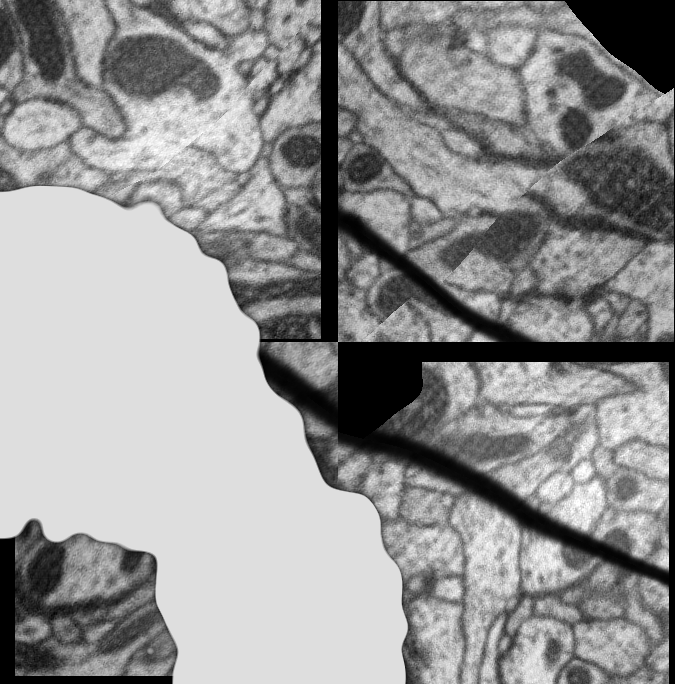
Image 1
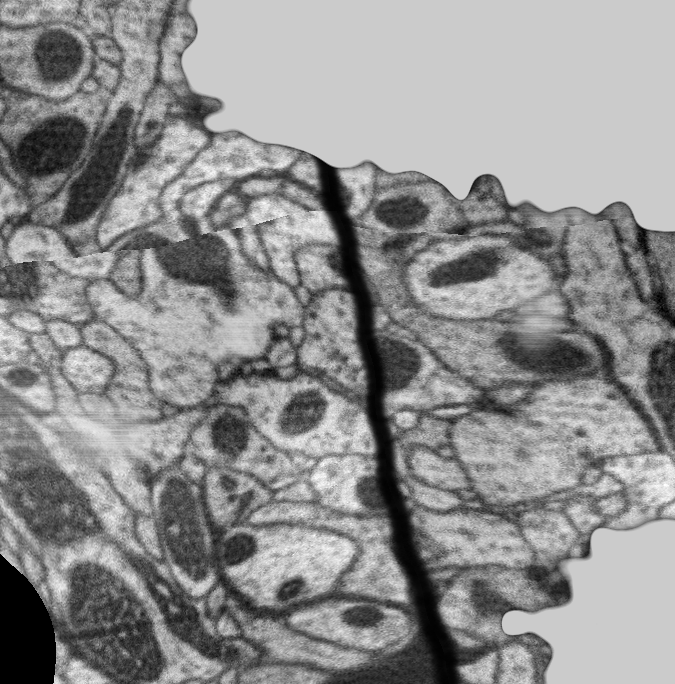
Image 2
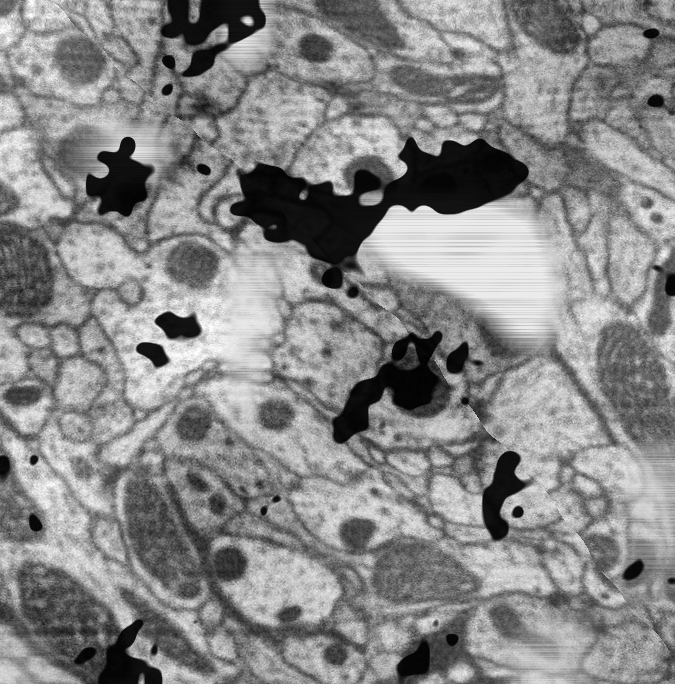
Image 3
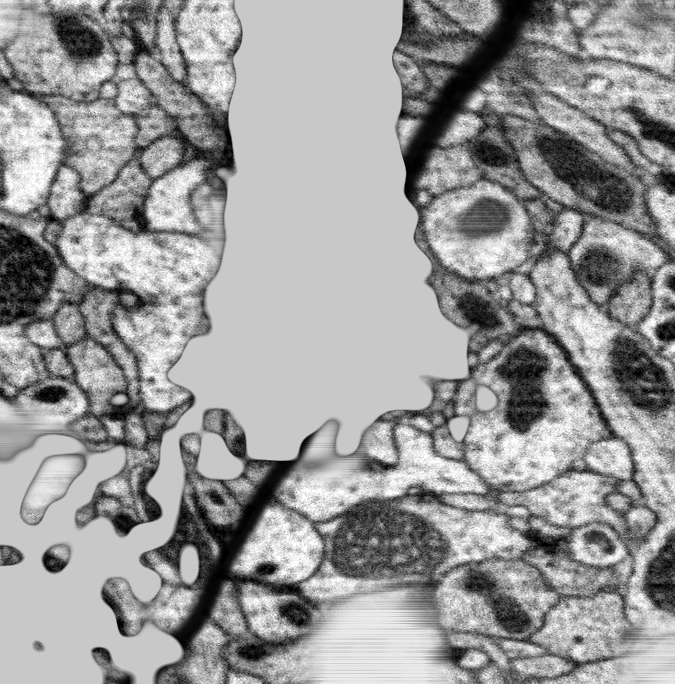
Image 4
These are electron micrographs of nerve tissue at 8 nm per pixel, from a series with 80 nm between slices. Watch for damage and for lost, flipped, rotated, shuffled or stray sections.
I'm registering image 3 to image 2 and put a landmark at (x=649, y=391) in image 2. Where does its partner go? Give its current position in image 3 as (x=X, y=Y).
(x=598, y=376)

